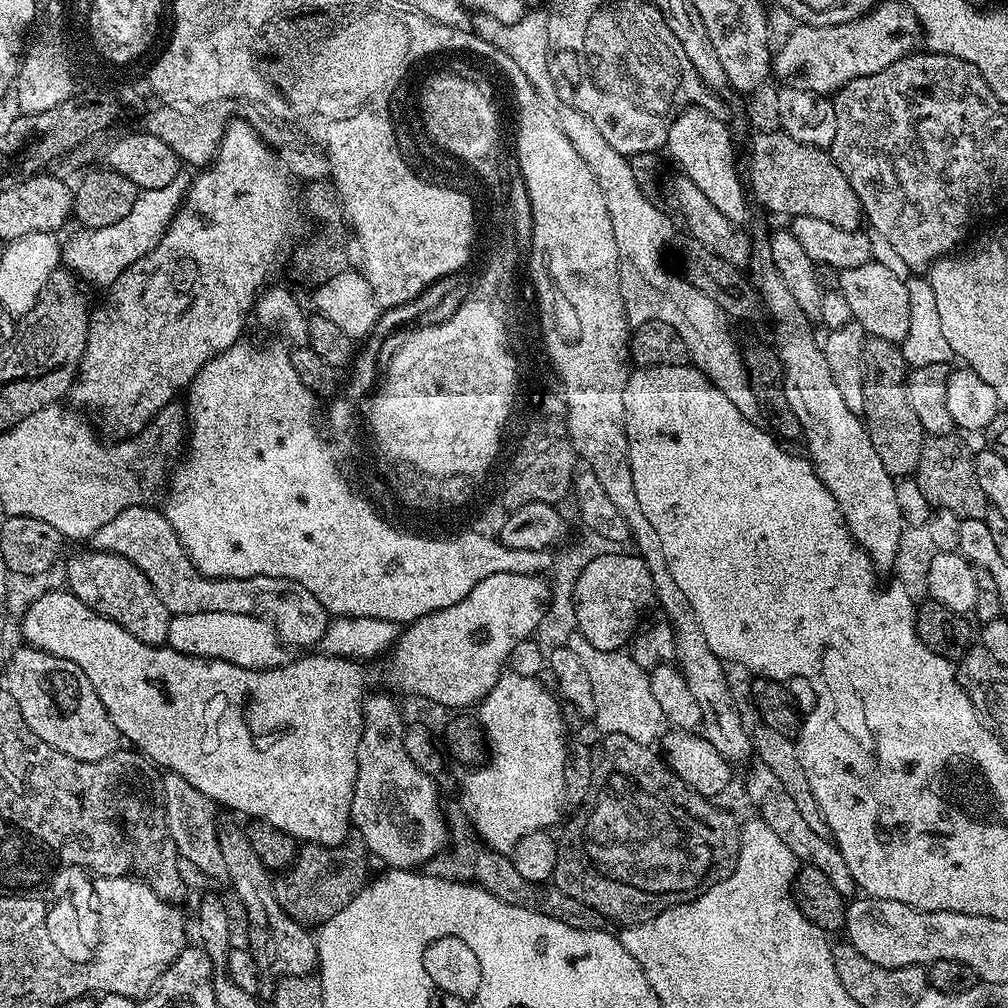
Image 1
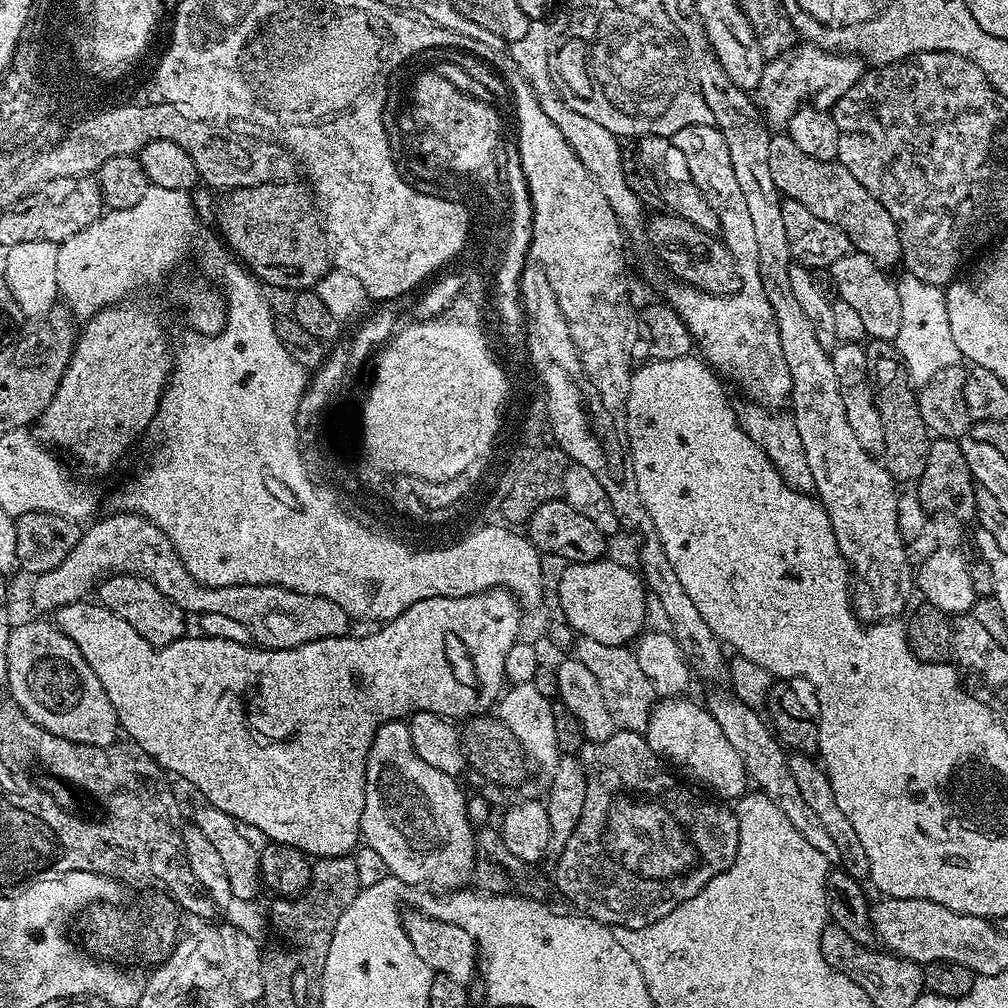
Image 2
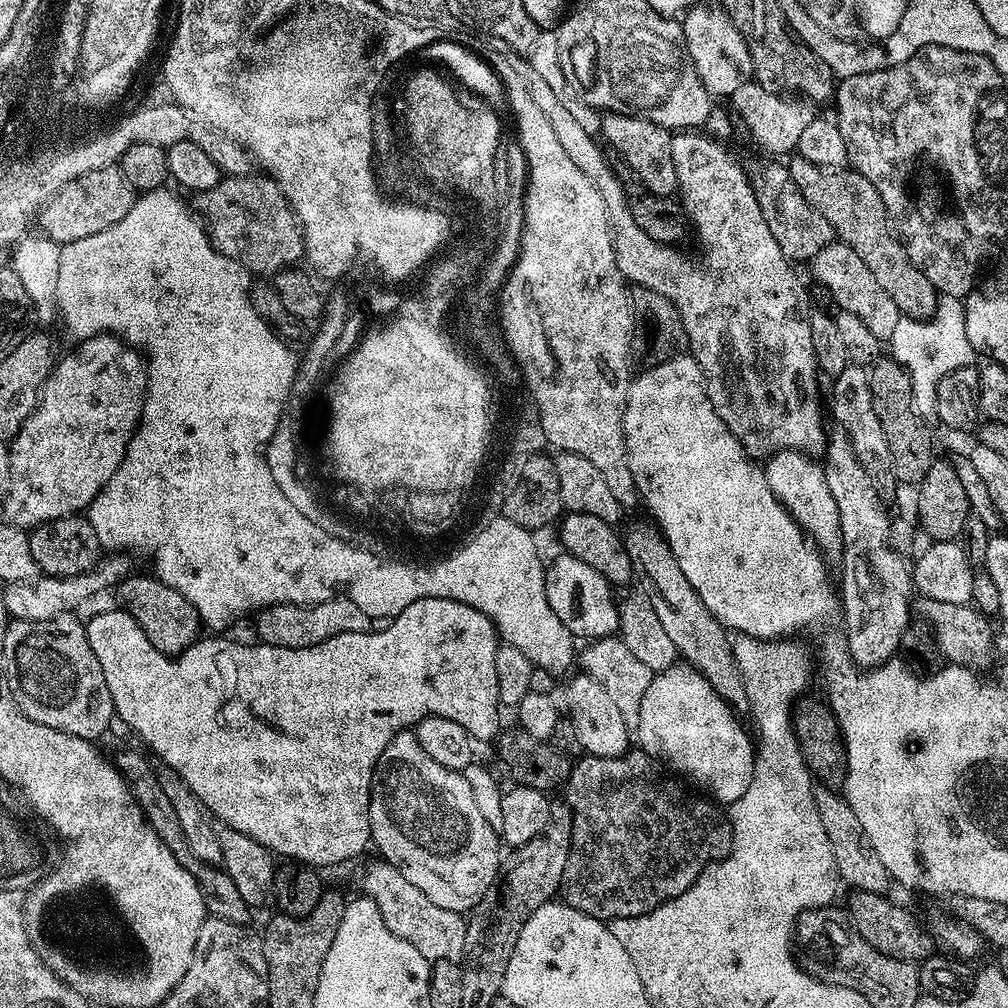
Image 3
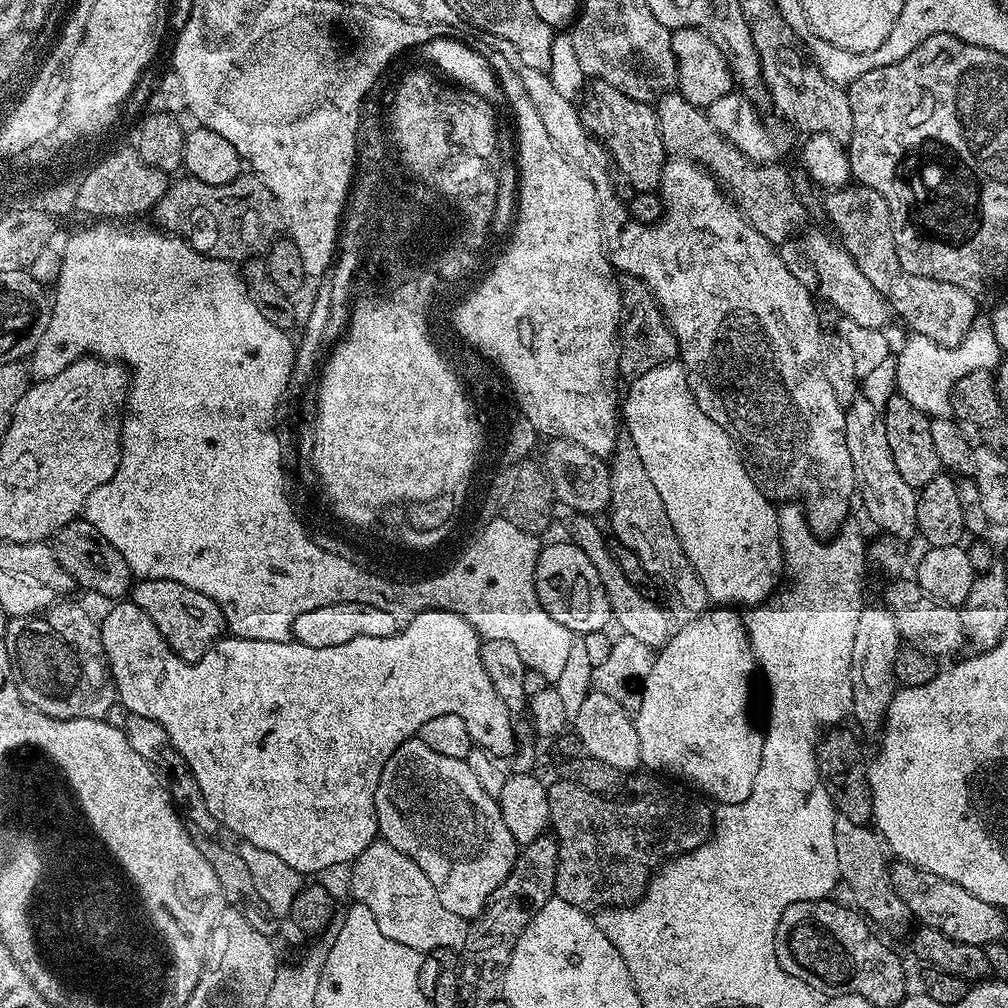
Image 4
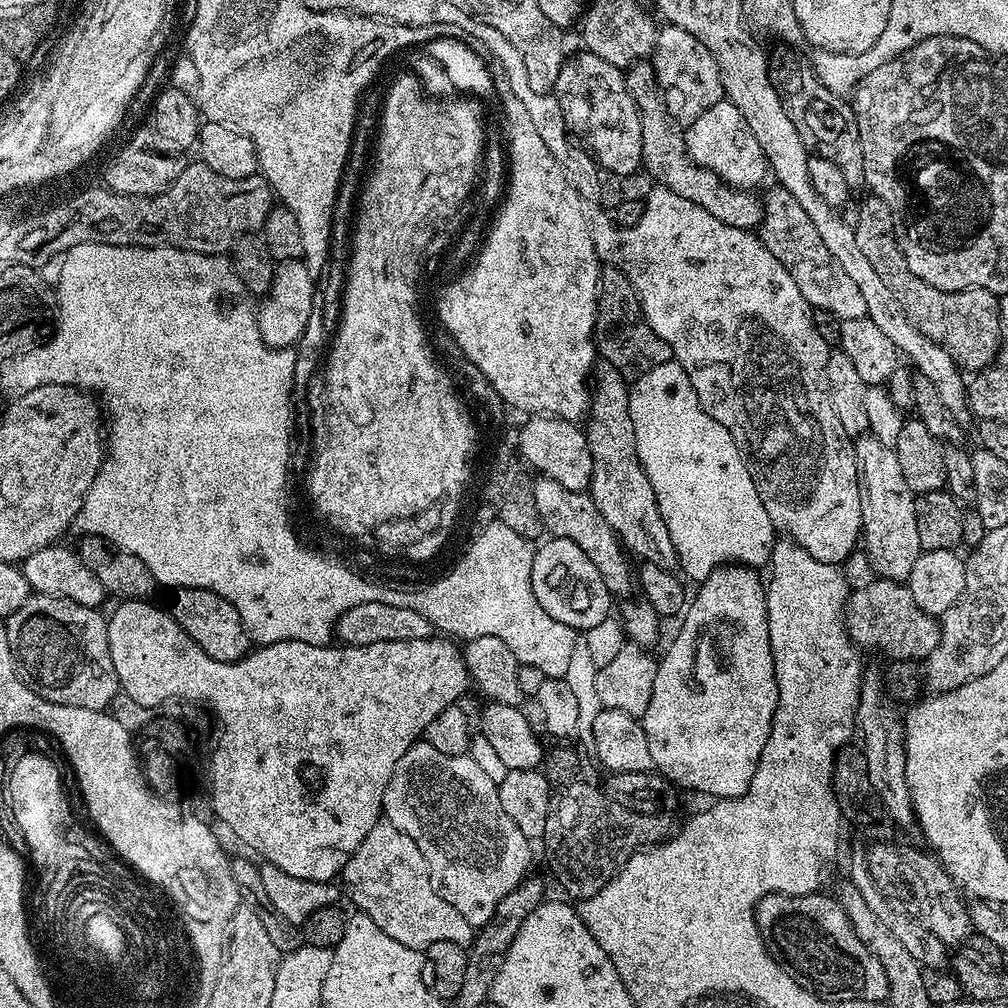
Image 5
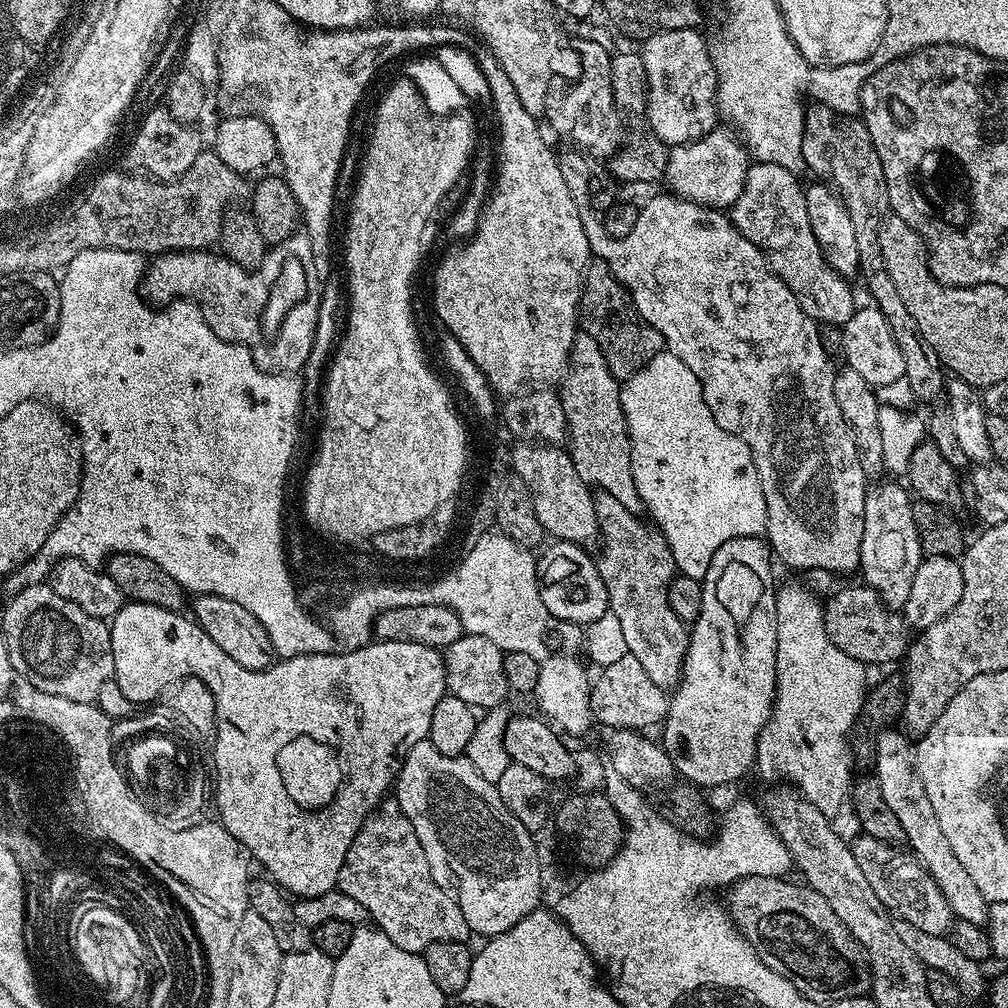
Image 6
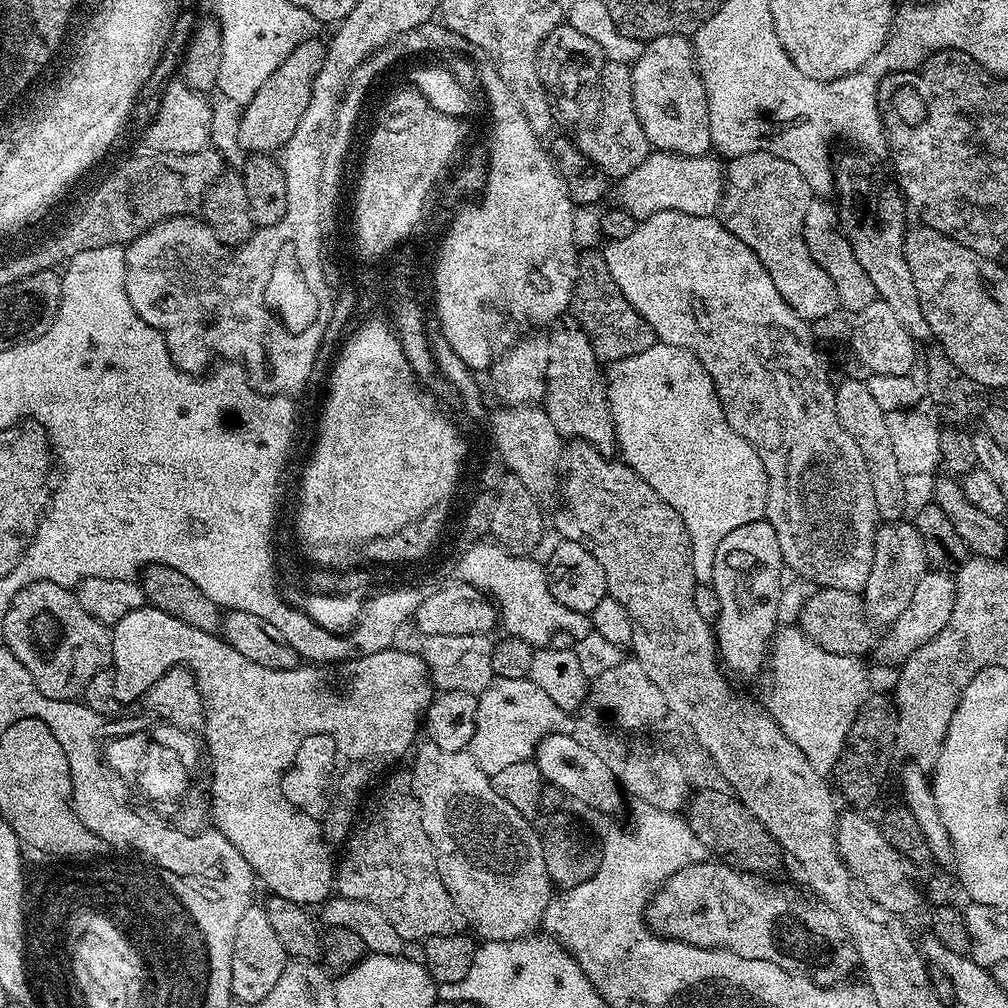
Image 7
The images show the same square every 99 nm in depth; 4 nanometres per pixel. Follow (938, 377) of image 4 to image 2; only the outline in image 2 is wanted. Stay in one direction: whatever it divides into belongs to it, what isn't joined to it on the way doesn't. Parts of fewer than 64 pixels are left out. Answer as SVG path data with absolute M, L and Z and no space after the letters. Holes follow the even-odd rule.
M907 271L897 277L896 289L902 303L902 315L901 328L898 329L894 343L897 355L907 366L913 387L919 388L946 366L961 363L962 357L950 334L945 289L922 282Z

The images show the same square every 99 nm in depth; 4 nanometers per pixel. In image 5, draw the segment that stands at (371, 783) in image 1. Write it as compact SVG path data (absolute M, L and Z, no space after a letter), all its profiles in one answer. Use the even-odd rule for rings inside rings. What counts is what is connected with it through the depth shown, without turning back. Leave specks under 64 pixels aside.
M427 742L411 744L398 758L398 766L394 766L394 774L390 774L390 782L386 786L382 816L389 824L393 824L399 832L414 838L418 850L422 850L422 858L426 858L428 877L434 890L466 922L470 922L473 929L479 930L490 922L498 904L506 894L519 888L524 877L529 875L532 864L533 845L514 826L506 810L502 810L502 802L498 802L497 781L490 778L490 774L480 769L478 762L474 762L471 755L447 756L438 754L434 746Z

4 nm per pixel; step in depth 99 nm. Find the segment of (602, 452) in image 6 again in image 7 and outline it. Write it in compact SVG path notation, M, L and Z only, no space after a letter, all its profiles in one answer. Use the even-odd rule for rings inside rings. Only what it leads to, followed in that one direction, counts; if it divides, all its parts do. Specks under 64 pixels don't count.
M567 323L553 327L548 336L548 365L542 407L548 413L550 422L554 422L554 430L558 430L565 441L583 442L608 454L611 448L613 451L617 447L617 443L616 427L608 405L606 372L602 361L594 354L594 346L590 346L590 338L586 338L579 324Z

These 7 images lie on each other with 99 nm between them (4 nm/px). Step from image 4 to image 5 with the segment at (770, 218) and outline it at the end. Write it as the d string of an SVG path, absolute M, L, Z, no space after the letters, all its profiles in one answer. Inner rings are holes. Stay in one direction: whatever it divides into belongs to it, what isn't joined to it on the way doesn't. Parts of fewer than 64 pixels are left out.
M651 59L636 61L627 69L624 81L634 98L642 118L642 165L643 171L653 176L655 183L662 188L674 190L674 194L682 194L682 198L690 198L702 210L714 214L718 222L726 222L726 226L756 230L760 227L760 219L764 217L761 201L756 200L751 191L743 188L732 188L718 174L698 166L688 157L684 145L684 132L674 123L664 106L660 87L656 81L656 71L652 69Z

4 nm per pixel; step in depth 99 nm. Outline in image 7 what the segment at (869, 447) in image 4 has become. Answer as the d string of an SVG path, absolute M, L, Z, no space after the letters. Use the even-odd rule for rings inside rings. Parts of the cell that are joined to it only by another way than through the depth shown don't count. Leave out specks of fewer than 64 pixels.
M884 522L876 530L874 562L870 566L870 578L866 578L866 586L862 593L864 611L876 626L891 626L898 614L902 614L902 610L910 606L910 598L914 598L914 590L929 567L924 543L915 523L904 523Z

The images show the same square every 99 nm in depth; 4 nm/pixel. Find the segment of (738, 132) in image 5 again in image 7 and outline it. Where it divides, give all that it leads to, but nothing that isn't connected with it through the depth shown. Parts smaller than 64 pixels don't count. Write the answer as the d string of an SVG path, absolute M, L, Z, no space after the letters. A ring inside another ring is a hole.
M659 150L649 151L648 157L646 158L646 162L642 162L642 166L638 166L638 170L632 170L630 174L626 174L625 176L619 177L617 186L614 188L614 196L616 192L616 200L615 203L619 205L619 207L624 208L629 212L630 215L643 218L649 216L650 214L658 214L662 210L674 210L675 212L681 212L682 214L694 214L695 216L716 216L720 210L720 199L724 197L724 178L726 175L725 165L715 155L709 154L706 156L679 156L678 154L674 154L673 152L662 152Z

